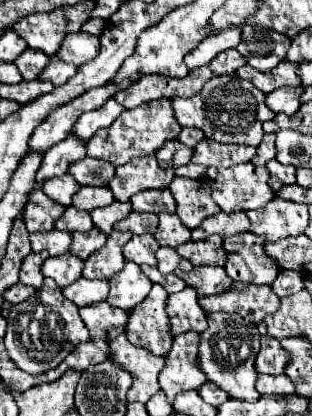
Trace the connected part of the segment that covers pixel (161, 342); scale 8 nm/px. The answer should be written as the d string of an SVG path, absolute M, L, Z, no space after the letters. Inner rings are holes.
M153 285L151 293L129 311L129 321L125 325L127 339L153 355L165 355L173 343L165 313L167 297L161 285Z

